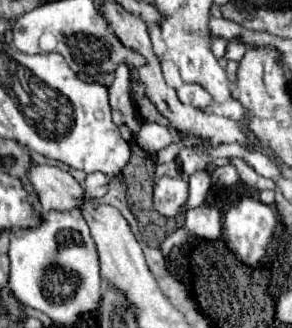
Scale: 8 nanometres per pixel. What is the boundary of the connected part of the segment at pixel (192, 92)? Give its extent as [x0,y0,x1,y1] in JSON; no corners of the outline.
[177,83,211,107]

